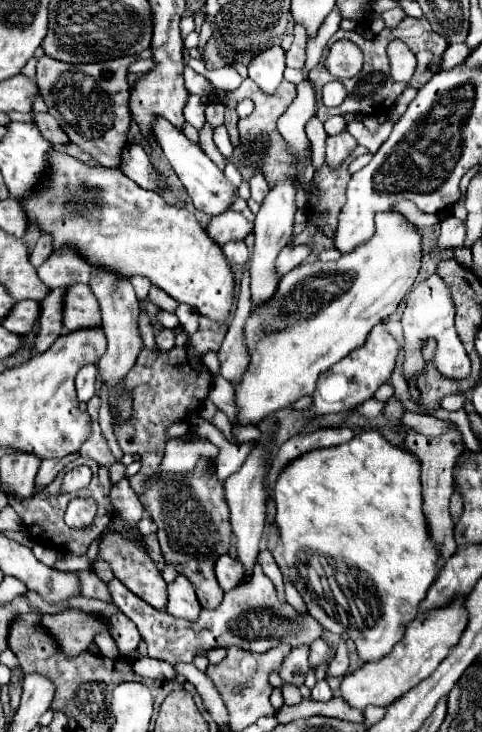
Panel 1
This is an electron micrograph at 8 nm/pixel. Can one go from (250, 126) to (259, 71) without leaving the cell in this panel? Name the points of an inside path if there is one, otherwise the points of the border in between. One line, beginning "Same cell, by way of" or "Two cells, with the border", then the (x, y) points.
Two cells, with the border (249, 78), (255, 81), (255, 83), (261, 88), (261, 91), (265, 95), (274, 95), (275, 91), (279, 88), (279, 85), (284, 80)

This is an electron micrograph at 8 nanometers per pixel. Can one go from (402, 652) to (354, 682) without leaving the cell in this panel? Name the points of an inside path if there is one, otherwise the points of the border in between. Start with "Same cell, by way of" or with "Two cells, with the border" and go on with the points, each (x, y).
Same cell, by way of (378, 670)

